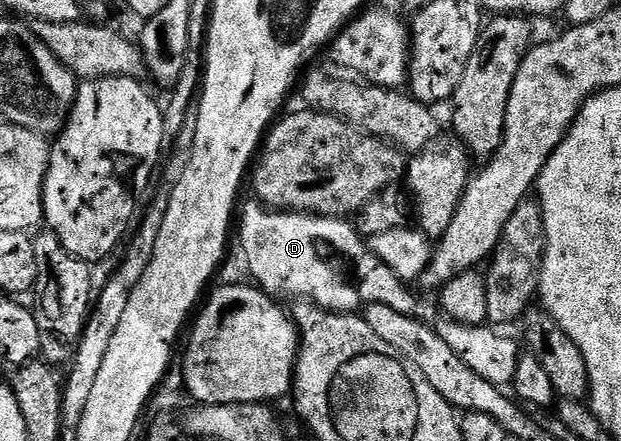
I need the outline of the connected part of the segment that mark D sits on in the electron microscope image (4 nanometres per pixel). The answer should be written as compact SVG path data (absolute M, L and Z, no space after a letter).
M251 201L251 204L243 211L243 220L238 220L239 243L243 246L243 259L251 270L250 278L262 290L272 297L279 295L299 295L300 300L308 303L316 303L327 311L338 311L340 313L359 313L364 308L371 307L374 303L389 305L389 309L397 309L397 313L405 313L405 317L421 319L425 323L433 324L436 333L441 341L449 344L449 349L473 369L473 373L485 377L485 381L498 383L500 385L511 385L515 382L517 365L521 348L511 339L498 335L490 326L469 327L464 323L457 323L450 317L440 317L441 311L434 302L422 299L419 295L411 292L412 288L385 265L385 261L378 259L371 251L368 240L355 232L354 226L346 218L327 219L324 215L305 215L297 211L276 211L265 209L258 201Z

